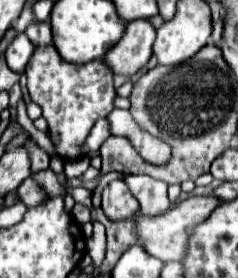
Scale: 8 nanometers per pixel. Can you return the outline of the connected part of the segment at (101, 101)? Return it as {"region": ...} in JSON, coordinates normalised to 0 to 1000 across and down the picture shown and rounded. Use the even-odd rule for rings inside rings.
{"region":[[[210,158],[151,165],[109,237],[109,273],[126,353],[176,388],[176,417],[202,439],[210,496],[235,525],[244,561],[277,576],[319,576],[336,561],[336,525],[353,518],[403,432],[454,417],[479,388],[487,324],[471,302],[471,252],[437,237],[429,216],[370,223],[353,237],[303,237],[269,223],[235,173]]]}

